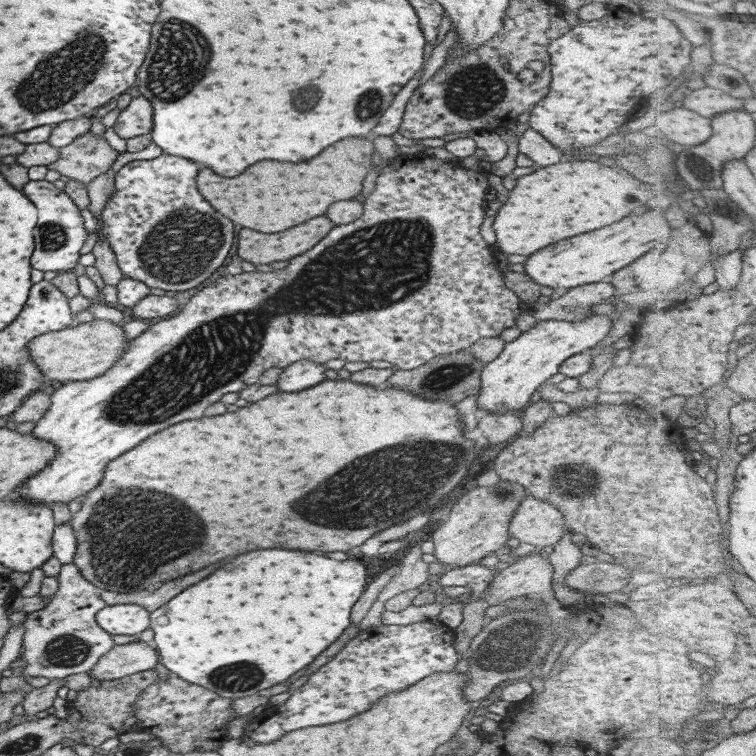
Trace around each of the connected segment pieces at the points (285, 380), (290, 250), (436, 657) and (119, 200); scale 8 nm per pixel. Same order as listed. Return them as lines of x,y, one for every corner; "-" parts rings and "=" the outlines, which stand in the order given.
301,359
281,369
275,385
283,392
297,392
325,381
325,370
321,363
=
325,216
321,218
313,218
313,220
307,220
299,226
293,226
289,230
283,230
283,232
275,232
275,234
259,234
259,232
253,232
253,230
247,230
247,228
241,228
239,230
239,238
237,238
237,256
245,262
249,262
253,265
264,264
268,265
273,262
289,261
293,256
309,250
311,246
315,246
327,232
329,232
331,224
=
432,620
408,625
379,624
373,629
361,630
333,660
317,668
305,684
294,690
284,704
260,710
258,717
244,727
243,736
255,744
267,745
297,728
349,720
369,710
385,694
399,693
429,675
451,672
461,658
453,640
452,629
=
163,153
150,160
127,162
114,174
115,191
101,210
100,229
124,277
143,282
149,288
177,292
195,288
223,264
233,244
233,224
199,196
195,180
197,170
197,164

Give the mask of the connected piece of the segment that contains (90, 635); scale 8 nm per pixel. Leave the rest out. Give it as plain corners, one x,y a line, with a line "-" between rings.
72,562
60,565
56,578
56,593
39,609
39,614
26,613
22,623
21,656
27,663
21,670
23,680
31,676
63,679
81,672
88,673
99,657
114,645
111,635
107,634
94,619
95,613
106,605
101,601
102,589
85,580

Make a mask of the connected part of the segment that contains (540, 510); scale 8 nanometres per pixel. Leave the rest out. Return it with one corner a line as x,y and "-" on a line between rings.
527,496
515,508
507,533
519,542
532,544
537,549
549,549
563,536
565,524
561,511
551,505

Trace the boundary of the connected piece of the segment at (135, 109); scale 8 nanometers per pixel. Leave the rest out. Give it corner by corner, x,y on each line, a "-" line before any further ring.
143,96
130,98
129,104
120,110
113,130
119,138
133,138
147,135
152,129
152,108

